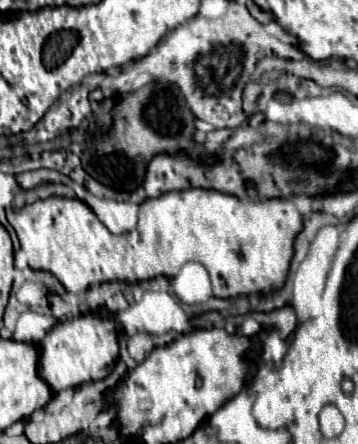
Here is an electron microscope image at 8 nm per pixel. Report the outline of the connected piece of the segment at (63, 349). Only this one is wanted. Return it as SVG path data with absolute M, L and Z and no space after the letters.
M89 313L83 317L75 317L65 323L57 323L41 341L35 343L39 351L37 375L57 393L67 387L77 387L81 383L105 379L117 357L117 333L113 333L113 325L109 325L109 315L105 313Z

